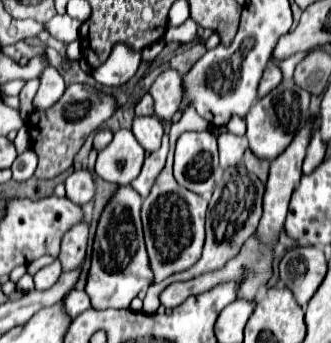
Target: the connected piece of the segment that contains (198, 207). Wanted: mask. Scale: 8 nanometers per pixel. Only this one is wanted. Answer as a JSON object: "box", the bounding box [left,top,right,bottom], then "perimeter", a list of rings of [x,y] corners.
{"box":[141,106,211,283],"perimeter":[[[192,106],[182,113],[180,120],[172,124],[169,132],[170,150],[166,159],[165,169],[157,177],[149,197],[143,201],[141,219],[143,231],[147,241],[147,253],[151,259],[151,269],[155,273],[155,283],[167,279],[173,273],[185,271],[197,263],[203,251],[205,239],[205,213],[207,213],[207,199],[201,195],[191,193],[189,189],[181,187],[173,177],[173,161],[176,141],[186,131],[204,131],[211,129],[210,123],[200,117]]]}

